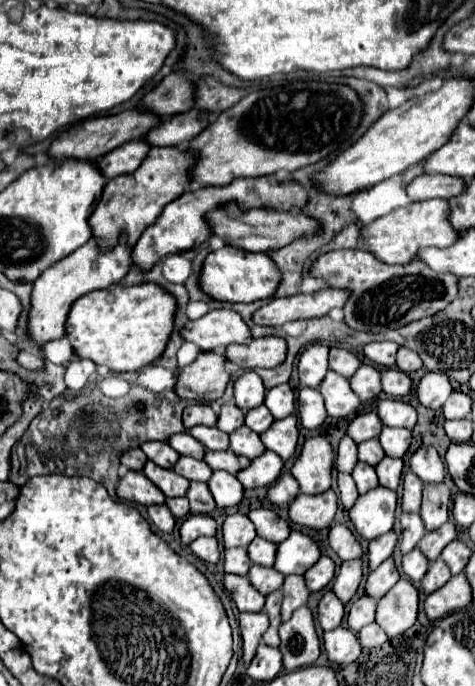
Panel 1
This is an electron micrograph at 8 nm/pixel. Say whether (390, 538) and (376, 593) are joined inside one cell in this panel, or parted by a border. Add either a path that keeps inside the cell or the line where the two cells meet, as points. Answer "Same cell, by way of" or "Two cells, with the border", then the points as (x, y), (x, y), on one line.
Two cells, with the border (371, 571), (377, 569), (377, 567), (379, 567), (379, 565), (383, 561), (392, 558)

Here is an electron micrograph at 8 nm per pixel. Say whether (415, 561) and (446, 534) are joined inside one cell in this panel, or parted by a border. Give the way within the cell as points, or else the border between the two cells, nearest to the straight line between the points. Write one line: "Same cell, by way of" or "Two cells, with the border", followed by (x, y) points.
Two cells, with the border (416, 548), (419, 549), (421, 553), (425, 554), (426, 560), (429, 560), (430, 564)

